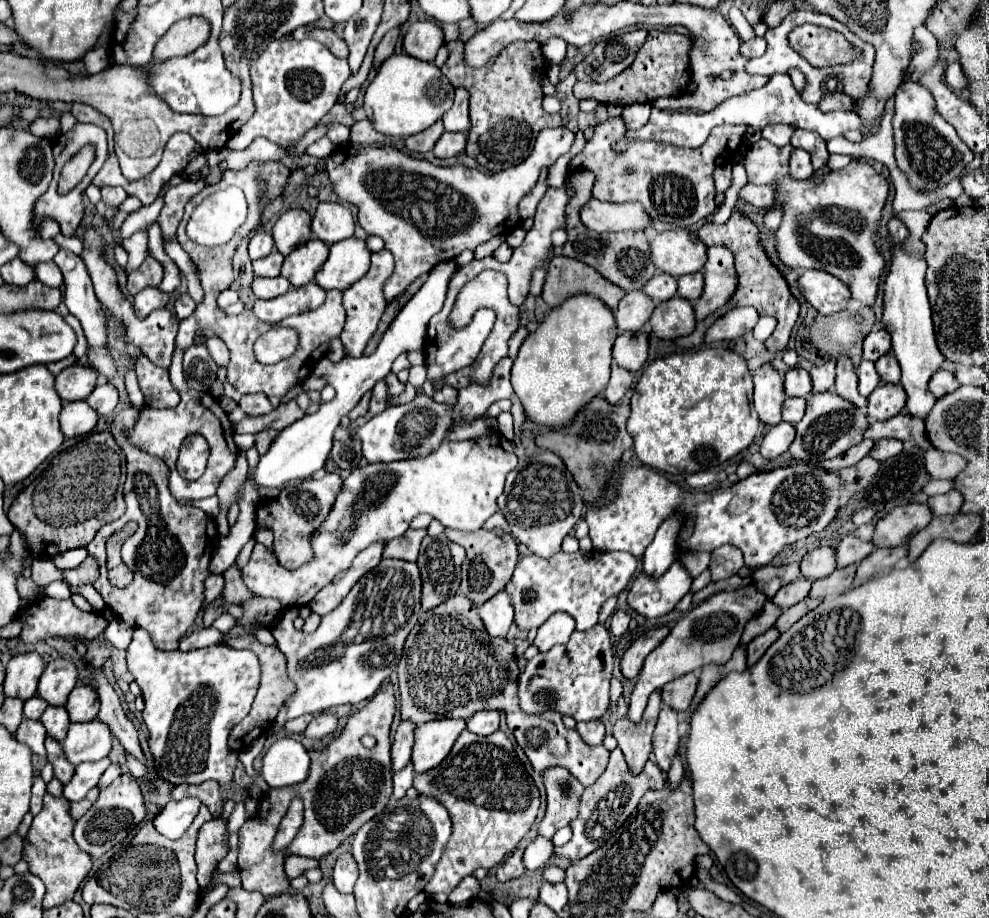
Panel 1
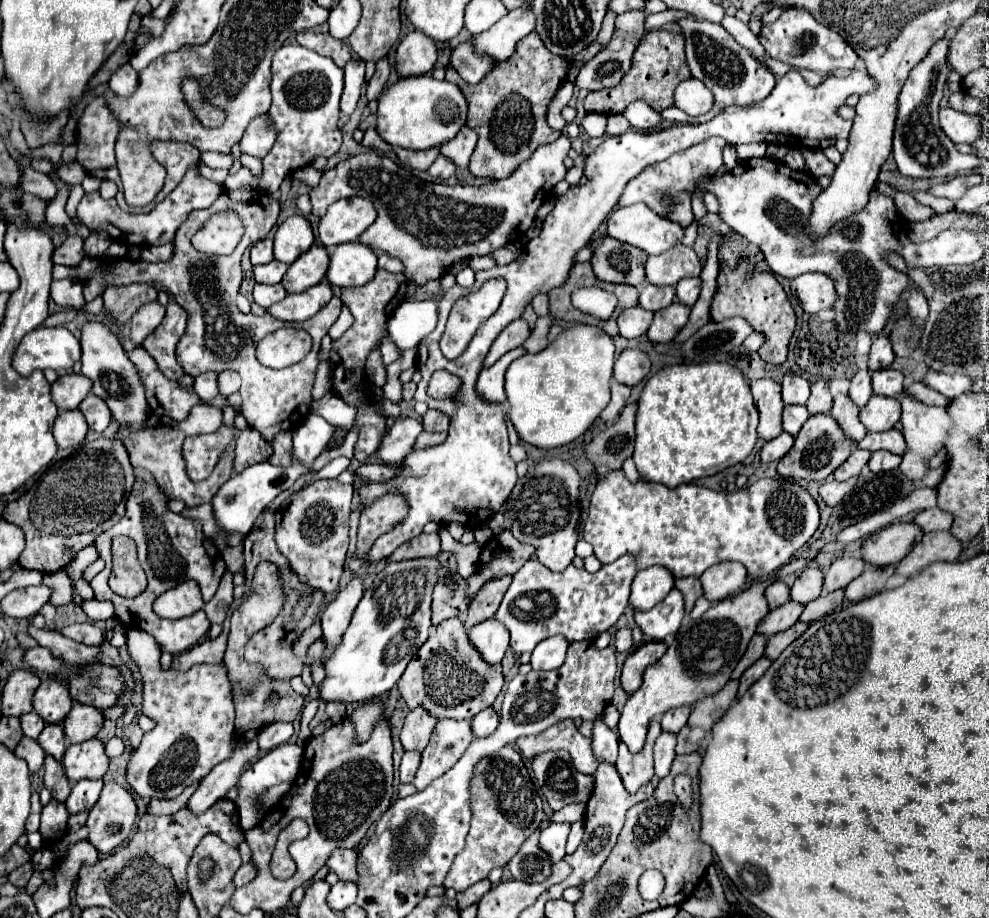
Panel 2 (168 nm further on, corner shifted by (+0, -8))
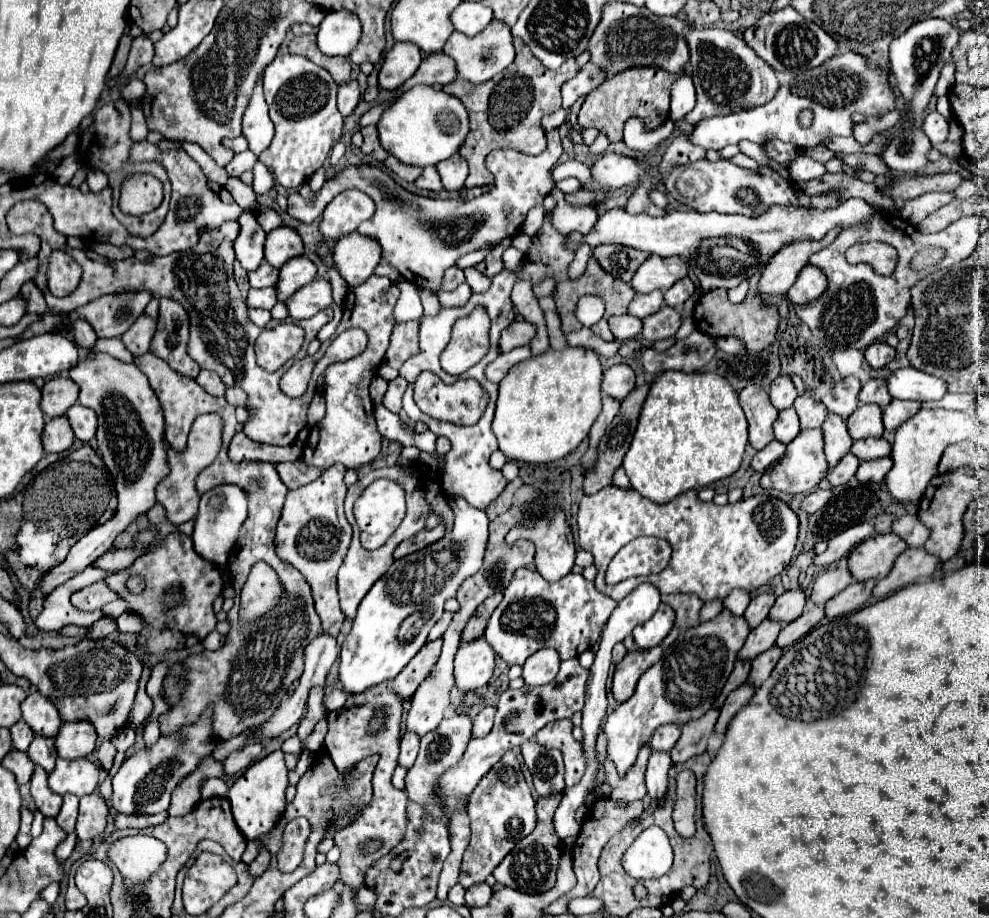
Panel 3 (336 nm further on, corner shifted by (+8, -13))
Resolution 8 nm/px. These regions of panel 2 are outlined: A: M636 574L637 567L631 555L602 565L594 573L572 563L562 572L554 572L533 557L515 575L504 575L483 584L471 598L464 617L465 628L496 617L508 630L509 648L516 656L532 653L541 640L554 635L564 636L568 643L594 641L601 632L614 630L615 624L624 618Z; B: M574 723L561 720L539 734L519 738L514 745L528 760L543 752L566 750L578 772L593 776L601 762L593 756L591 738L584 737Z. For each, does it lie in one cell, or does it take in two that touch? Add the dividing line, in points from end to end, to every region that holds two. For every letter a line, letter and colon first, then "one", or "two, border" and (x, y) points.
A: two, border (513, 575), (507, 590), (493, 614), (494, 616)
B: one

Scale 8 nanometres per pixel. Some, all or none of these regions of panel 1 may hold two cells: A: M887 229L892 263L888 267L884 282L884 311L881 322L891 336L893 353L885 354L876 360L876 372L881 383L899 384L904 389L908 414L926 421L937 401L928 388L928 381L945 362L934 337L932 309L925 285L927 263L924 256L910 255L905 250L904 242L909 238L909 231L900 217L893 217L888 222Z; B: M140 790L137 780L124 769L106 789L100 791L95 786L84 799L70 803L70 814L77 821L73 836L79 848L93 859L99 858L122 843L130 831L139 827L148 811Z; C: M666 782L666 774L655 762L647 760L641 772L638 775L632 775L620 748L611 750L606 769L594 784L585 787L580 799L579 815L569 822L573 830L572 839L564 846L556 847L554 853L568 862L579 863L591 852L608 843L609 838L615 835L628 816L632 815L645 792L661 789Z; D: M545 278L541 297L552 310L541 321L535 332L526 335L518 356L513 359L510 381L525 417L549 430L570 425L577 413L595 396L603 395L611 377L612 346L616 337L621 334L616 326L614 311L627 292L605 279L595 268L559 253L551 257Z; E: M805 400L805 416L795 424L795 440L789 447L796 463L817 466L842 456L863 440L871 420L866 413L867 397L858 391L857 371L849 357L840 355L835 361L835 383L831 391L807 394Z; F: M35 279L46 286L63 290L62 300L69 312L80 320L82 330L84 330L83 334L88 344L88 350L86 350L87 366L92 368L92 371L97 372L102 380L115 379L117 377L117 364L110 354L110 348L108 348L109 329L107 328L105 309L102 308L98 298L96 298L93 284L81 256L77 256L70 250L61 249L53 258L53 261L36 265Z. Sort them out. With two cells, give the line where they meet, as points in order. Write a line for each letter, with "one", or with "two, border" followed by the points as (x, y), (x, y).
A: two, border (893, 353), (892, 355), (900, 368), (899, 383)
B: two, border (100, 791), (93, 804), (77, 821)
C: one
D: two, border (552, 309), (571, 296), (589, 294), (599, 299), (613, 312)
E: two, border (831, 390), (854, 406), (865, 409)
F: two, border (52, 261), (61, 271), (64, 282), (63, 290)

